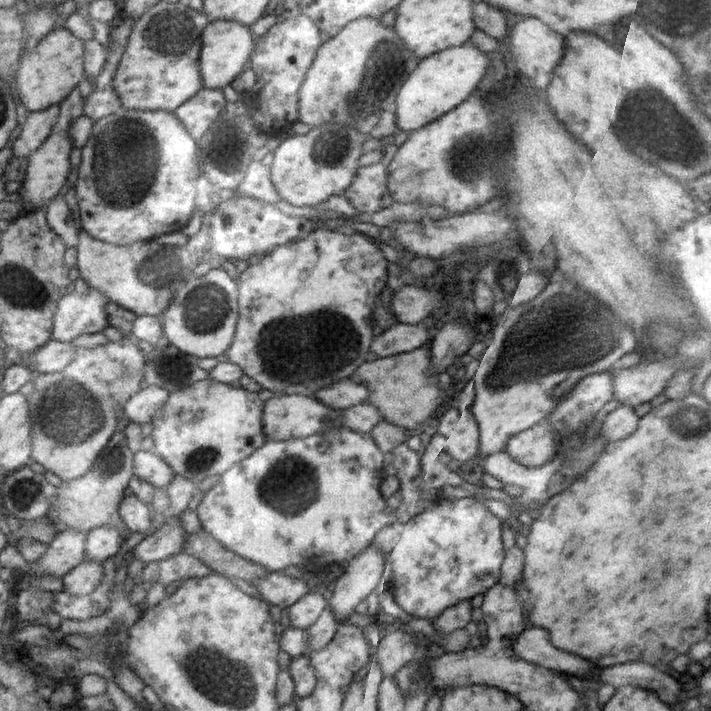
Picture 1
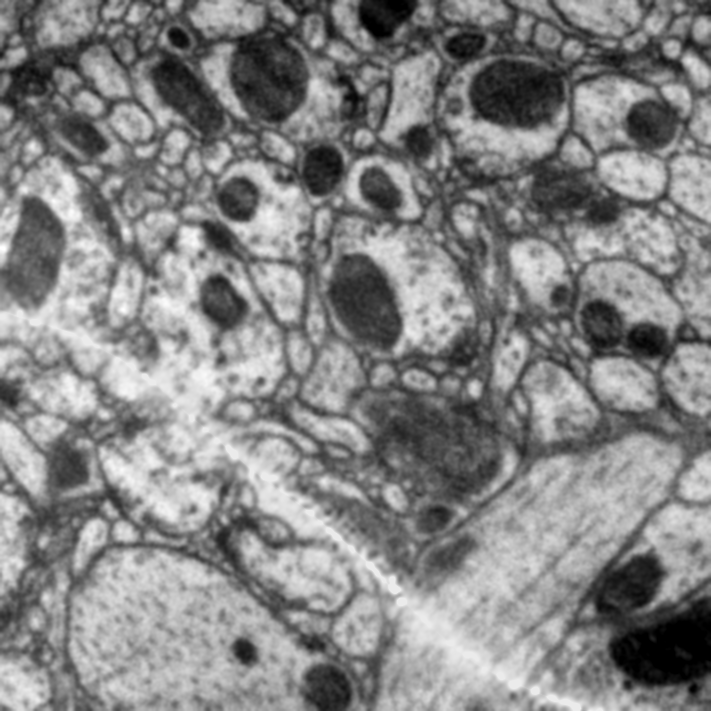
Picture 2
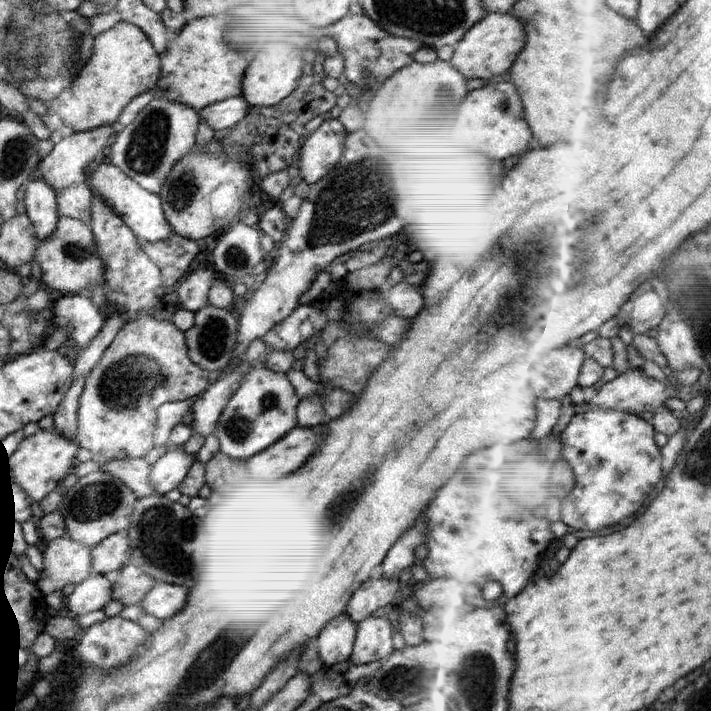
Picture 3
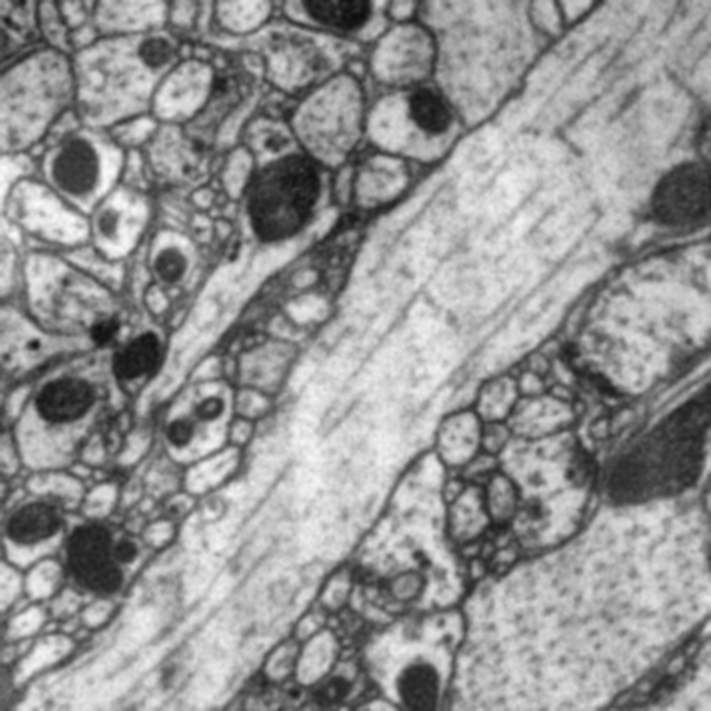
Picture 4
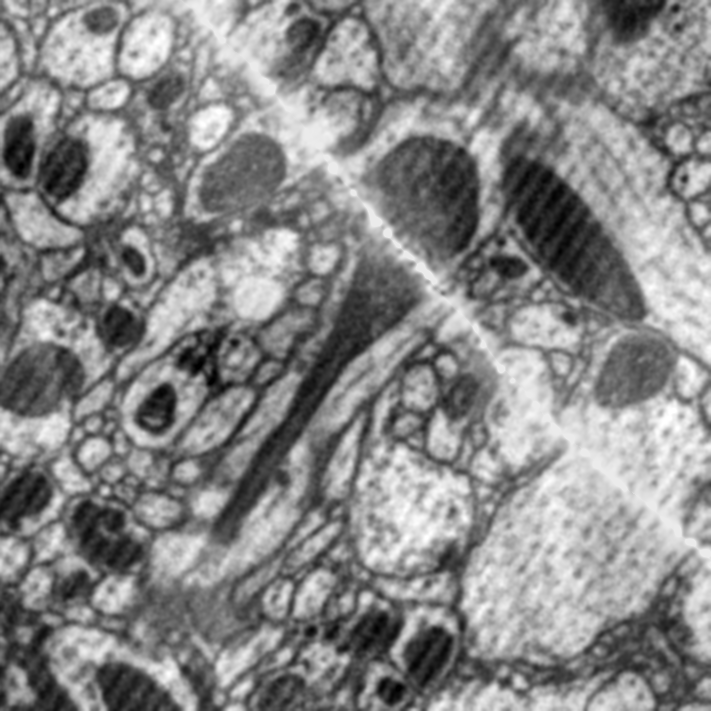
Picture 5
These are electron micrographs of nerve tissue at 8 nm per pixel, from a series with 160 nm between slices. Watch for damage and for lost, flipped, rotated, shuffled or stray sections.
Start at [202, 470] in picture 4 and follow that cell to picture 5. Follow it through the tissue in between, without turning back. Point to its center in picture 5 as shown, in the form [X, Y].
[223, 414]

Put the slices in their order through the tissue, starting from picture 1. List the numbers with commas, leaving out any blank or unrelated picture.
1, 2, 5, 3, 4

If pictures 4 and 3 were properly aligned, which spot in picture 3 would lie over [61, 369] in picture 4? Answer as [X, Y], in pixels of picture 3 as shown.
[125, 353]

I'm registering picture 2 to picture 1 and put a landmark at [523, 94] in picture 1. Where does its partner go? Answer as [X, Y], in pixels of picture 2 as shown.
[648, 482]

